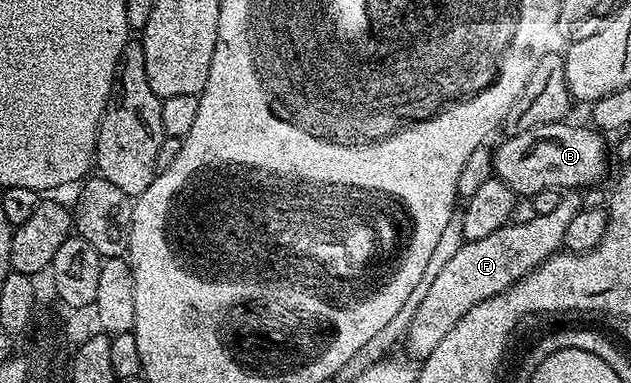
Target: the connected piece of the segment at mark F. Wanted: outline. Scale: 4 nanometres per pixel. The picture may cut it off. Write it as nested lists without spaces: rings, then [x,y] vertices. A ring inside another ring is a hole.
[[[568,189],[561,194],[558,206],[550,213],[536,215],[534,221],[510,221],[486,237],[464,241],[458,253],[439,271],[422,305],[414,314],[414,319],[410,321],[406,336],[407,354],[416,361],[430,357],[430,353],[438,349],[442,337],[446,337],[446,333],[450,333],[450,329],[454,329],[454,325],[458,325],[458,321],[462,321],[470,309],[474,309],[474,305],[510,289],[522,277],[526,277],[526,273],[561,250],[564,247],[566,228],[581,206],[581,192]]]

